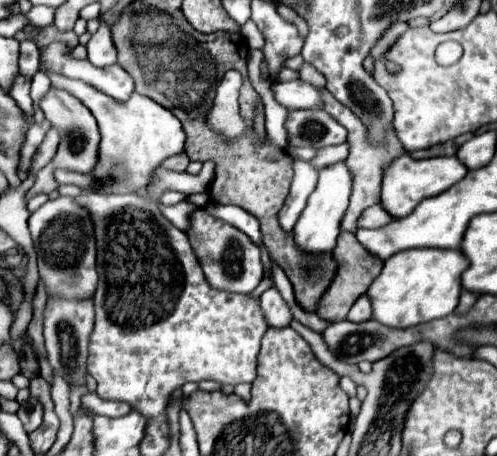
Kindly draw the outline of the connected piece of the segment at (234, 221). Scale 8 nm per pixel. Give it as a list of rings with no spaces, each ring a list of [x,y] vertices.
[[[209,202],[204,206],[204,210],[206,210],[206,212],[212,212],[214,218],[220,218],[220,220],[232,224],[234,228],[242,230],[246,236],[250,236],[250,240],[252,240],[254,244],[260,244],[260,242],[262,242],[260,224],[258,224],[258,220],[256,220],[252,214],[248,214],[246,210],[242,210],[242,208],[238,208],[238,206],[220,205],[214,204],[213,202]]]

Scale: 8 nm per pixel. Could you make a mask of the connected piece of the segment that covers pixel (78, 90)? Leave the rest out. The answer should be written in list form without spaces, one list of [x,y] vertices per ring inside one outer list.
[[[48,74],[52,84],[68,90],[74,94],[98,120],[100,126],[100,160],[96,168],[90,172],[96,180],[102,180],[106,188],[98,188],[102,194],[130,194],[136,192],[144,186],[148,186],[152,172],[170,156],[182,154],[184,152],[184,142],[186,142],[186,132],[180,124],[180,120],[164,106],[156,104],[152,98],[142,96],[134,92],[128,102],[118,102],[112,100],[108,94],[102,94],[94,90],[92,86],[86,86],[82,80],[70,80],[58,74]]]

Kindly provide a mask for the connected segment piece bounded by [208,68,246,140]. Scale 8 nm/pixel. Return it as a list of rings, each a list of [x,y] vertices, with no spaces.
[[[232,68],[224,74],[220,86],[216,88],[214,106],[208,114],[210,128],[220,132],[226,140],[240,136],[246,128],[246,124],[244,124],[244,120],[240,118],[240,112],[238,112],[238,92],[240,92],[240,88],[234,88],[234,72],[238,72],[238,70]]]

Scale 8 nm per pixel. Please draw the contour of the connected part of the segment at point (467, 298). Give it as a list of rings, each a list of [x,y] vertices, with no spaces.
[[[464,290],[464,292],[462,292],[462,296],[460,296],[460,304],[458,304],[456,312],[458,312],[458,314],[464,314],[464,312],[468,312],[468,310],[472,308],[472,304],[474,304],[474,302],[476,302],[476,292]]]

